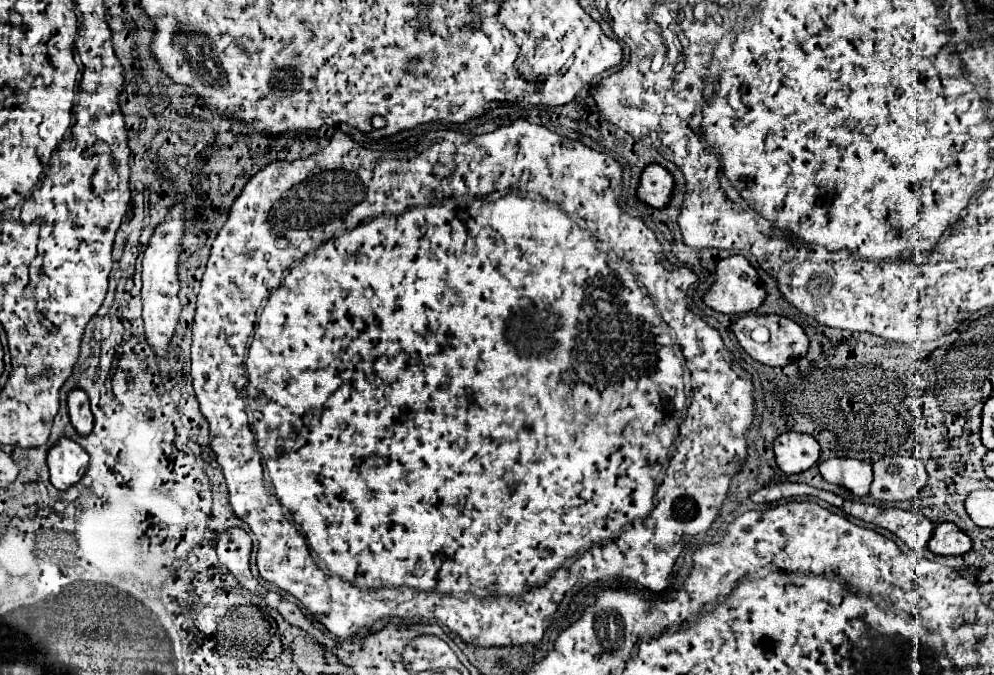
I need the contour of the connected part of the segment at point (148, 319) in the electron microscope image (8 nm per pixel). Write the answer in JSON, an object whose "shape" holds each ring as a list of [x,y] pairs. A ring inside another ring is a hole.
{"shape":[[[175,205],[167,219],[155,229],[149,247],[143,253],[143,321],[145,321],[145,335],[149,345],[155,349],[157,355],[165,355],[167,345],[173,337],[173,331],[179,323],[181,303],[179,303],[179,279],[177,279],[177,261],[181,253],[181,237],[183,237],[183,205]]]}

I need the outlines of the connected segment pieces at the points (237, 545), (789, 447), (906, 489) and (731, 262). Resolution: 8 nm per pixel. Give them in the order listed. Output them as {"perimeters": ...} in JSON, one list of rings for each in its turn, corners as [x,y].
{"perimeters":[[[[241,527],[225,529],[217,539],[217,555],[219,563],[225,565],[237,581],[249,591],[259,591],[259,581],[249,571],[249,555],[251,555],[251,537]]],[[[781,433],[773,441],[775,463],[783,473],[807,471],[819,459],[819,443],[805,433]]],[[[883,457],[873,463],[871,495],[879,501],[907,501],[927,483],[927,471],[915,457]]],[[[743,255],[725,257],[717,263],[715,281],[703,295],[703,303],[717,313],[747,313],[765,299],[765,289],[757,271]]]]}

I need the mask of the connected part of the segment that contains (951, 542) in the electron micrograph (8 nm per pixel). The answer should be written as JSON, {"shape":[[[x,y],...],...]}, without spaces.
{"shape":[[[939,523],[927,547],[937,555],[965,555],[971,549],[971,539],[955,523]]]}

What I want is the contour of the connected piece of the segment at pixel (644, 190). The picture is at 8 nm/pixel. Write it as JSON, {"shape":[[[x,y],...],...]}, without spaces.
{"shape":[[[647,165],[641,173],[641,181],[637,187],[637,199],[649,207],[663,209],[673,191],[673,177],[661,165]]]}

